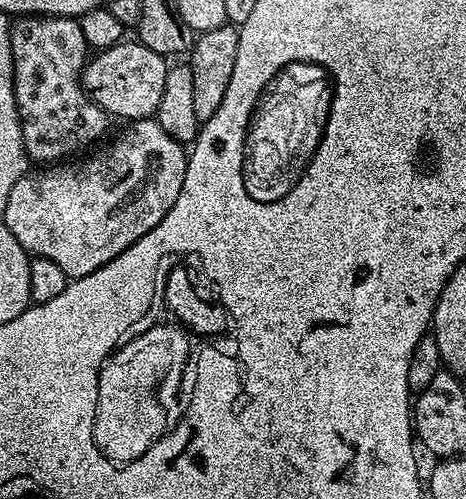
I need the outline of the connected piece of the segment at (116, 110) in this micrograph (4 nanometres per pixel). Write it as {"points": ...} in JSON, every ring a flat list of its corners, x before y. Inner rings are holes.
{"points":[[124,41,113,45,109,49,98,52,88,62,83,69,81,76,83,88,88,95,101,110,107,112,108,116,115,115,122,121,134,121,136,119,150,119,156,114,161,105,161,93,165,91,165,73,169,66,168,60,164,56,153,53,153,49,149,49,144,43,138,41]]}

